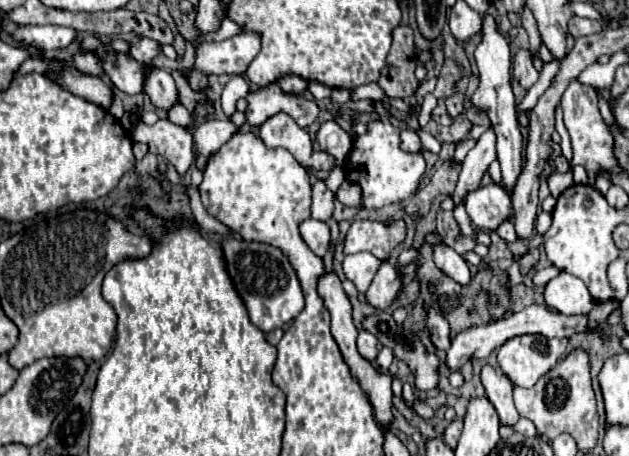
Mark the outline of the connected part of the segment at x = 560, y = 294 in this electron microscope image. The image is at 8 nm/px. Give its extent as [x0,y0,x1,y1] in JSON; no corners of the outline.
[544,272,594,314]

